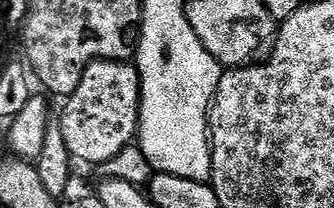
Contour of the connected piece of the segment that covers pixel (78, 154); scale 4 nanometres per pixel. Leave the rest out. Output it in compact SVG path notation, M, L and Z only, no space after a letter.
M98 59L90 63L85 69L85 73L81 77L81 85L77 85L77 89L73 94L66 96L63 107L63 116L58 116L57 126L61 129L61 137L65 137L65 145L69 145L69 153L72 160L83 163L107 163L110 159L115 159L127 146L136 142L139 134L139 102L141 101L141 77L139 76L139 68L134 62L124 61L121 59Z

